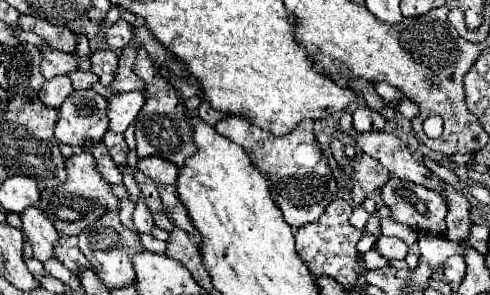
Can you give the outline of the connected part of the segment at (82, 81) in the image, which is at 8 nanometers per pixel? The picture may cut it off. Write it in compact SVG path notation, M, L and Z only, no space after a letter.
M80 69L68 73L68 77L72 79L74 89L90 89L90 87L98 81L98 77L94 77L94 73L90 73L90 71L80 71Z

